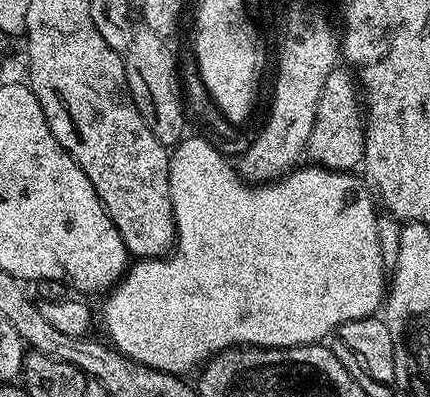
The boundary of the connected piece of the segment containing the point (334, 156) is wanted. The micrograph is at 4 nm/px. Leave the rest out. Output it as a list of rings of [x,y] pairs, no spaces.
[[[336,69],[329,73],[329,77],[325,77],[321,97],[317,97],[317,111],[307,142],[306,154],[309,159],[311,155],[310,162],[326,167],[328,171],[350,172],[354,163],[356,166],[363,162],[365,115],[361,110],[356,76],[350,70],[347,71]]]

